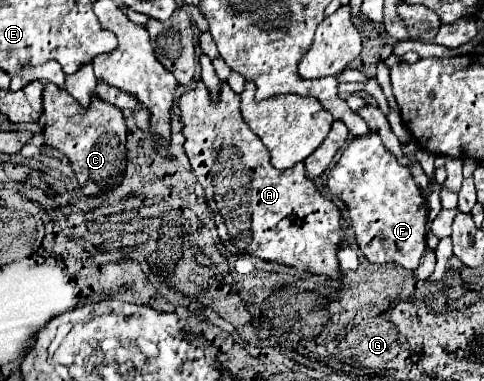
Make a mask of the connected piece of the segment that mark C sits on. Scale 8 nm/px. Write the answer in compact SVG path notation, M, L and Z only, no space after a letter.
M46 83L44 121L44 143L62 151L70 159L70 167L86 197L100 195L122 183L126 171L126 123L122 111L110 107L110 103L102 103L96 95L90 109L84 109L70 93Z

